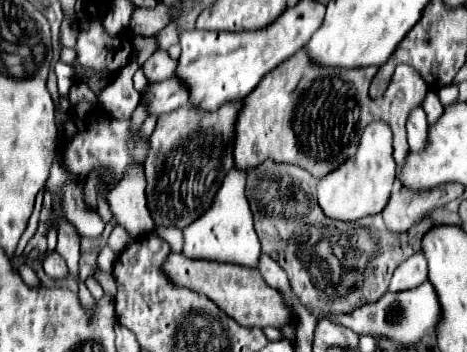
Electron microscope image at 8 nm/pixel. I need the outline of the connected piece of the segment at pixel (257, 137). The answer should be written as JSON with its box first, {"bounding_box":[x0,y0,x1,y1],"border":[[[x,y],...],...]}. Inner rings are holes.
{"bounding_box":[233,49,429,179],"border":[[[305,49],[285,59],[273,71],[269,71],[261,83],[243,99],[243,107],[235,121],[233,159],[235,169],[249,171],[261,165],[265,159],[279,163],[293,163],[309,171],[315,179],[325,177],[331,169],[341,165],[347,157],[357,153],[359,137],[363,127],[375,119],[383,119],[393,129],[393,157],[403,163],[409,145],[405,123],[415,107],[421,107],[429,91],[427,81],[411,69],[411,65],[397,65],[389,89],[383,97],[369,97],[369,83],[375,77],[377,67],[341,69],[341,67],[319,67],[309,61]],[[297,117],[313,117],[313,155],[301,149],[295,133]]]}

